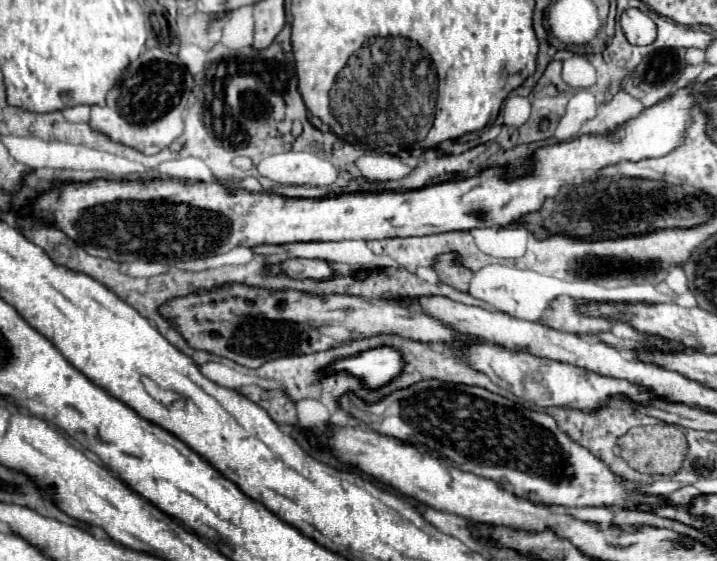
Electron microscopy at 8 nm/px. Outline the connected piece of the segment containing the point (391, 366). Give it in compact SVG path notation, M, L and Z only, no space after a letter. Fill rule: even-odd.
M378 347L372 351L364 351L360 355L338 359L328 367L328 373L334 371L350 371L352 375L360 377L368 389L376 389L392 381L402 373L404 361L400 353L392 347Z

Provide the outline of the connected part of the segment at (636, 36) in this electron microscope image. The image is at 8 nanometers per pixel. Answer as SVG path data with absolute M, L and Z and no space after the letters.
M628 9L620 17L622 29L626 39L632 45L650 45L656 39L656 25L654 21L642 13L640 9Z

